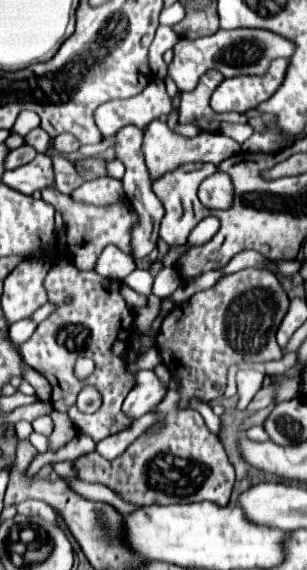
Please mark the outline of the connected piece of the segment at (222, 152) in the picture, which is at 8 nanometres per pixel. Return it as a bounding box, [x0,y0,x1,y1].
[141,120,241,180]

